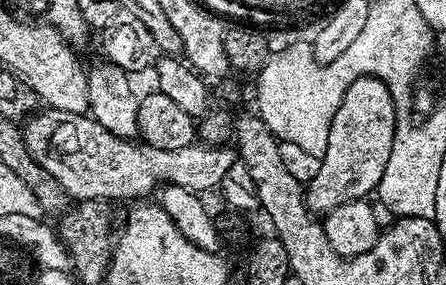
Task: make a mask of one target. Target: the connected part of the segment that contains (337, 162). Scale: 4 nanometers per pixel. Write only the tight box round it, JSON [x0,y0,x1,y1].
[304,78,396,214]

